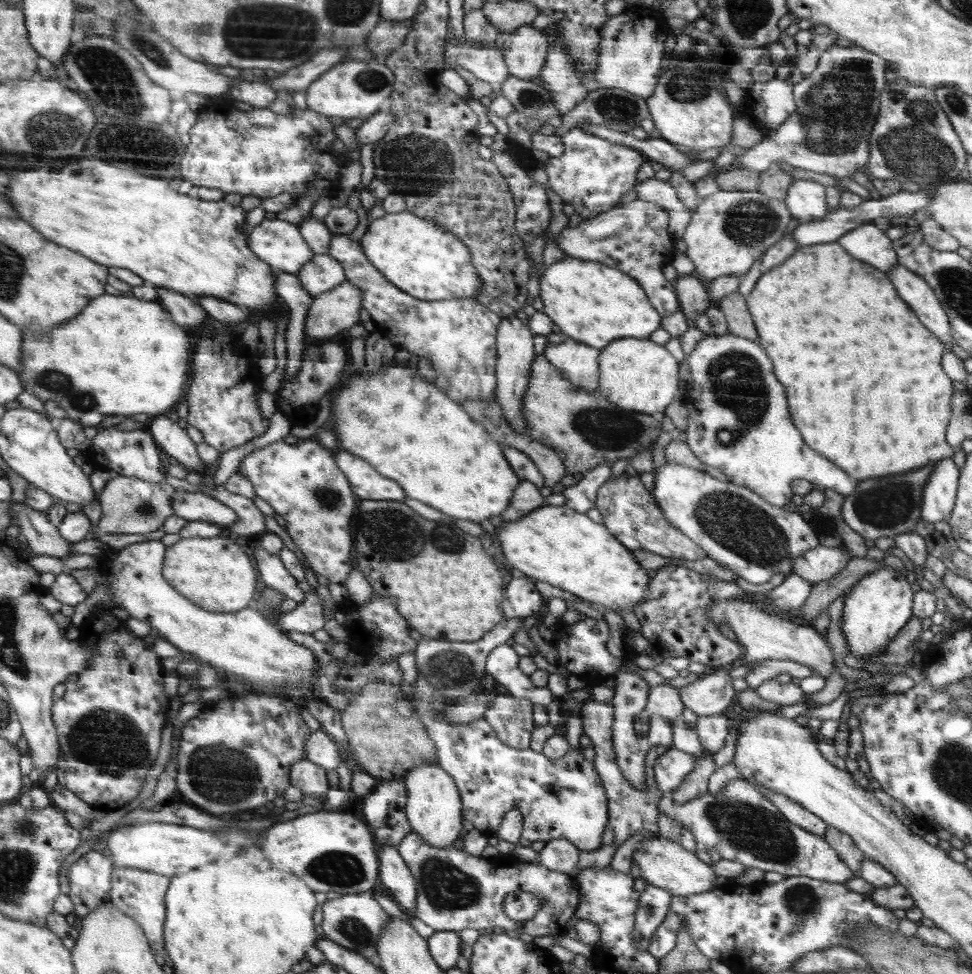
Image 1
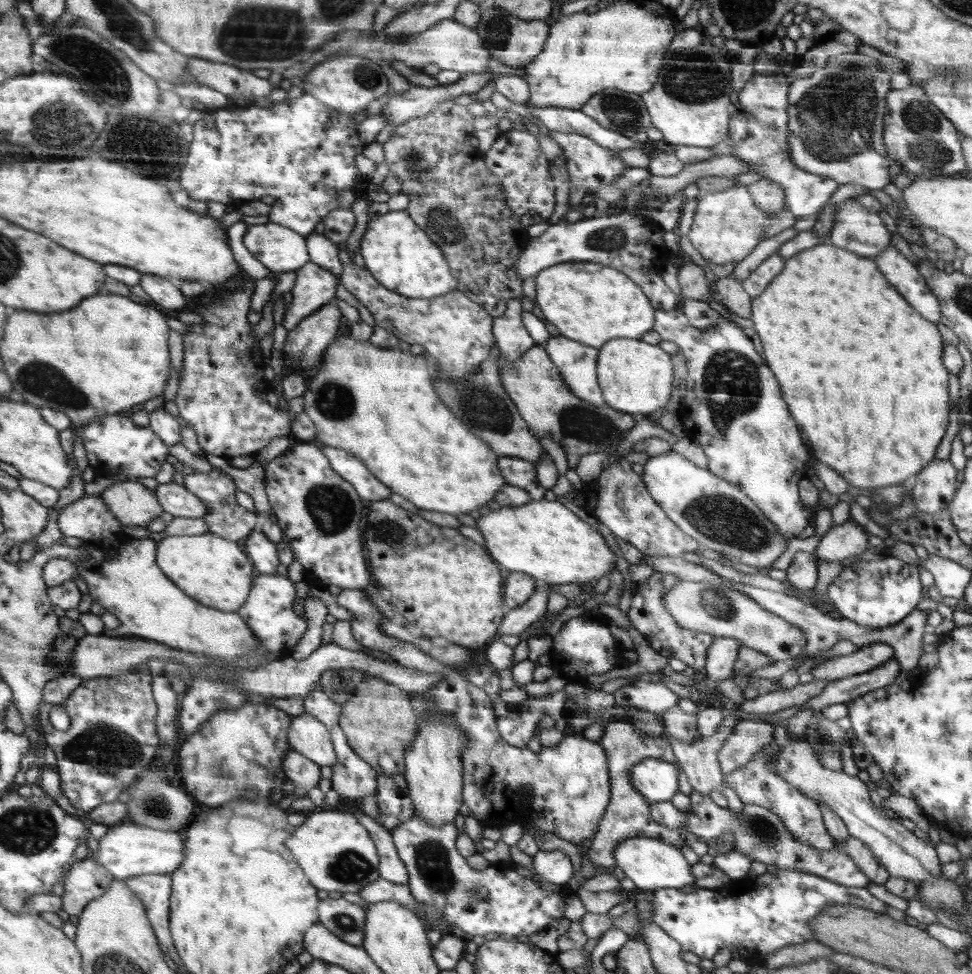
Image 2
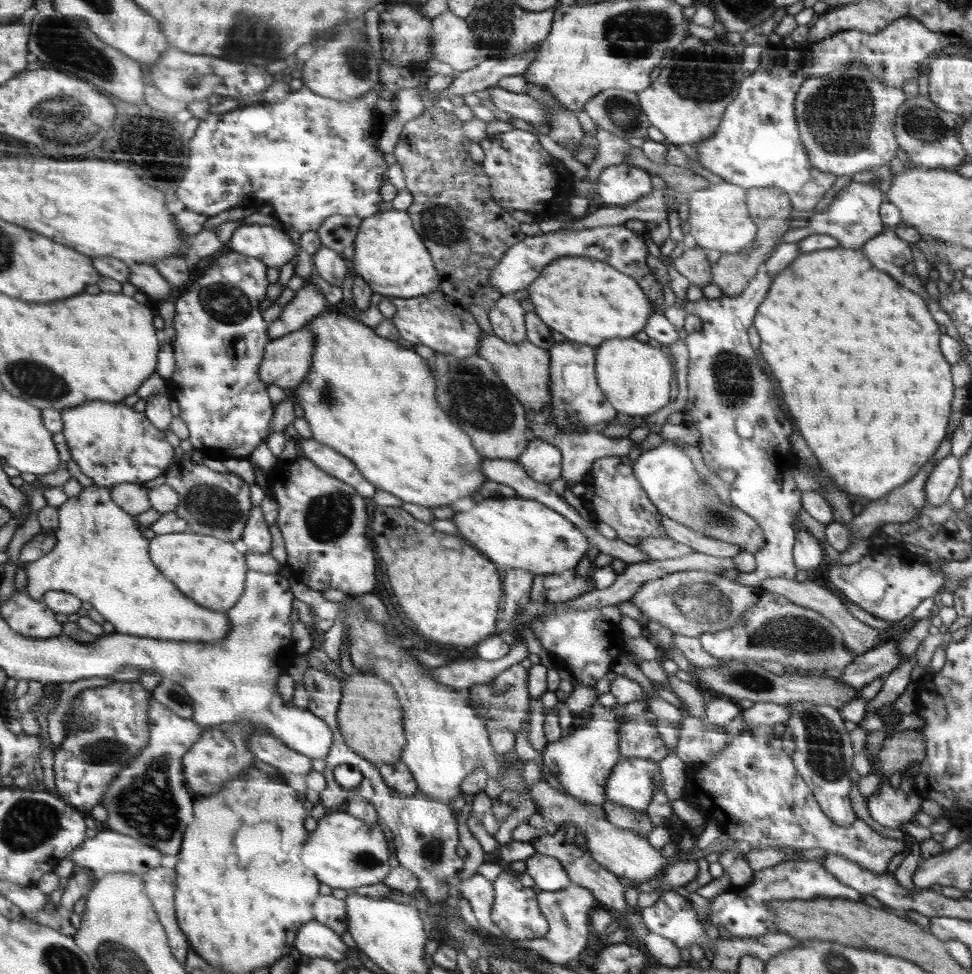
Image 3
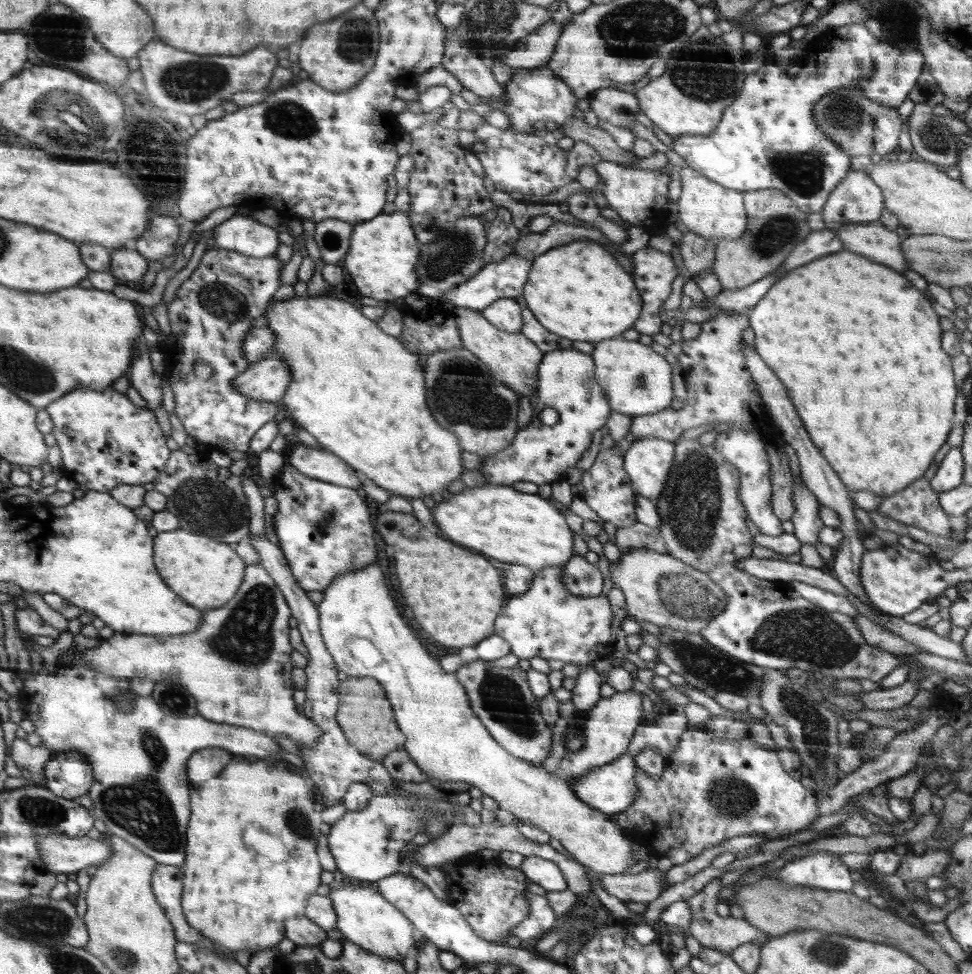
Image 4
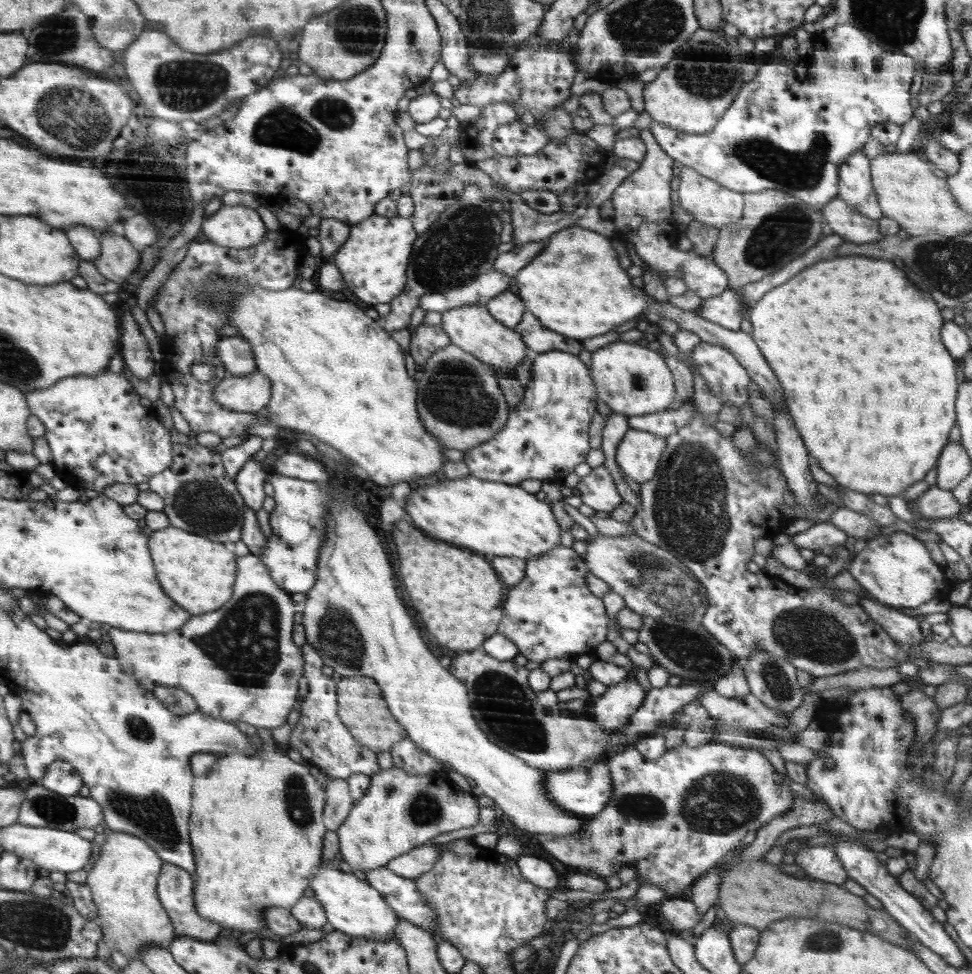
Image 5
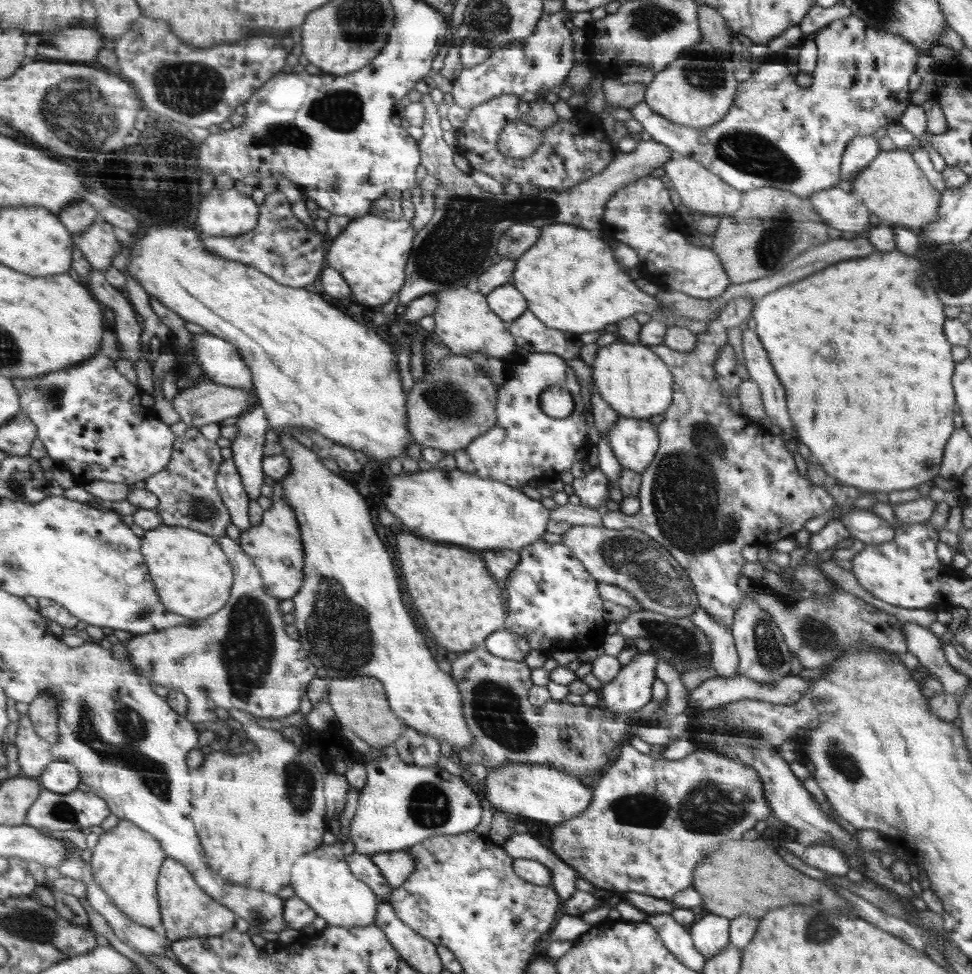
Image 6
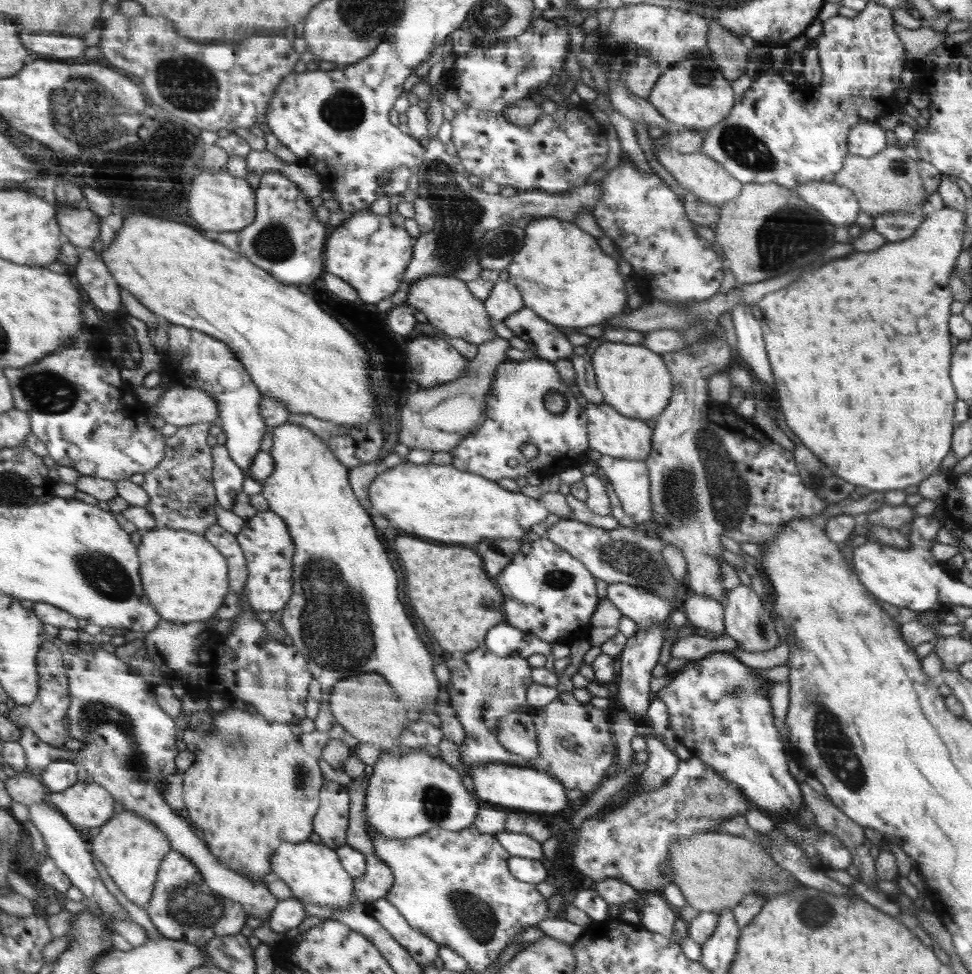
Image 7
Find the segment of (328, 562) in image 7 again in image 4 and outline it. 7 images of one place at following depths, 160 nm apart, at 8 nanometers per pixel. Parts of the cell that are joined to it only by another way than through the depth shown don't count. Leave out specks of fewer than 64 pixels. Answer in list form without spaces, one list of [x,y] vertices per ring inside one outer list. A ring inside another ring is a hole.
[[[378,561],[352,573],[339,575],[322,593],[324,599],[316,604],[320,614],[320,632],[337,670],[342,670],[348,677],[371,677],[380,682],[396,714],[397,724],[408,737],[404,746],[406,752],[428,772],[429,778],[438,778],[442,782],[462,781],[480,788],[484,795],[498,802],[499,808],[509,810],[516,821],[526,822],[544,830],[550,837],[556,838],[562,848],[566,848],[579,863],[601,876],[623,873],[636,864],[631,840],[610,822],[610,815],[586,804],[570,784],[558,775],[546,771],[543,766],[533,765],[521,757],[515,757],[490,736],[473,711],[465,686],[457,680],[455,674],[446,674],[440,668],[438,660],[434,660],[426,652],[426,648],[422,648],[420,642],[414,638],[412,630],[406,624],[406,618],[398,614],[396,602],[392,600],[384,584],[384,574],[378,566]]]

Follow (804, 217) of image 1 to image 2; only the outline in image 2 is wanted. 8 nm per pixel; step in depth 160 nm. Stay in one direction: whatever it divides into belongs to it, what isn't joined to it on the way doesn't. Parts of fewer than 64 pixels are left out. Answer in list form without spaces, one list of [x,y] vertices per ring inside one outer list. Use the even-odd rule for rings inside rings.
[[[840,30],[833,38],[824,42],[816,43],[810,50],[799,57],[799,62],[796,64],[796,70],[790,74],[772,74],[771,75],[754,75],[739,93],[738,101],[734,104],[734,120],[730,122],[730,141],[732,144],[731,155],[736,155],[741,161],[744,161],[748,166],[750,172],[758,173],[764,176],[765,179],[781,184],[785,189],[785,204],[786,210],[791,211],[794,216],[810,216],[816,213],[821,213],[822,206],[830,200],[830,196],[836,192],[838,183],[826,176],[820,176],[806,172],[805,169],[798,168],[792,161],[792,151],[790,146],[791,134],[789,130],[789,90],[792,85],[799,79],[811,76],[814,72],[820,71],[822,67],[830,62],[838,55],[848,55],[850,53],[858,52],[857,46],[864,44],[858,36],[847,30]]]

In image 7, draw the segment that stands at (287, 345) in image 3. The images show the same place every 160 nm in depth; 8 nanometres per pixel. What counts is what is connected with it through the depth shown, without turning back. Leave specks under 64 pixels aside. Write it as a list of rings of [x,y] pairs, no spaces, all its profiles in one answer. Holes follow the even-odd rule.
[[[170,385],[162,393],[152,411],[162,416],[168,424],[185,427],[202,422],[214,422],[219,417],[217,401],[199,388]]]

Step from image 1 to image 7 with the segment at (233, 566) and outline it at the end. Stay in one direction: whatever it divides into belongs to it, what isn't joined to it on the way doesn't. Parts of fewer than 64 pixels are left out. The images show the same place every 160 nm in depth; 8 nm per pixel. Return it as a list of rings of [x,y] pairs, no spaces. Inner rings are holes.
[[[154,528],[143,533],[139,549],[146,590],[164,620],[175,623],[207,621],[222,606],[228,594],[228,558],[224,558],[206,537],[187,530]]]

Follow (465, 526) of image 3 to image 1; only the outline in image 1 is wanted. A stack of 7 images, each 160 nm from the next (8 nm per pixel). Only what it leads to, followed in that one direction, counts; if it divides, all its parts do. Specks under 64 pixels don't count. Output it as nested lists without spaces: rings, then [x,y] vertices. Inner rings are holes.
[[[543,504],[529,512],[516,522],[504,522],[502,527],[496,527],[498,540],[504,560],[516,570],[534,581],[549,583],[568,591],[583,601],[602,605],[615,613],[622,610],[634,611],[634,608],[644,603],[652,583],[652,575],[634,560],[633,554],[624,548],[617,538],[602,524],[596,524],[586,518],[586,514],[574,509],[570,510],[565,504],[553,506]]]

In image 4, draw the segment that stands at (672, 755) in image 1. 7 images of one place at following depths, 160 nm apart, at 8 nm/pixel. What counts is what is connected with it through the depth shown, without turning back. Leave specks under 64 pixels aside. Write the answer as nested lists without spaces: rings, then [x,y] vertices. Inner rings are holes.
[[[626,752],[616,760],[601,767],[593,767],[585,775],[568,779],[568,784],[586,804],[607,815],[624,812],[633,806],[637,799],[637,765],[633,757]]]

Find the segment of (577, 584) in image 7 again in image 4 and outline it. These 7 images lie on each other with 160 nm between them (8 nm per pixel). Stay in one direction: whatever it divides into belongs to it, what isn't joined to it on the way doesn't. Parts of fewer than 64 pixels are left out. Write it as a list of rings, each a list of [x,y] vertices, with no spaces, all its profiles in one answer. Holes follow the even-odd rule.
[[[547,567],[534,571],[533,584],[524,594],[512,595],[510,603],[506,604],[506,612],[502,612],[502,620],[498,620],[496,633],[504,637],[511,646],[510,652],[519,659],[534,657],[546,660],[562,660],[564,663],[581,665],[581,673],[576,678],[576,687],[572,690],[572,704],[580,712],[590,711],[601,699],[600,687],[604,684],[603,677],[596,669],[589,664],[600,658],[605,658],[608,652],[604,648],[612,634],[610,634],[610,622],[612,622],[612,610],[608,604],[608,598],[603,594],[596,596],[574,596],[566,590],[565,576],[566,570],[562,567]]]

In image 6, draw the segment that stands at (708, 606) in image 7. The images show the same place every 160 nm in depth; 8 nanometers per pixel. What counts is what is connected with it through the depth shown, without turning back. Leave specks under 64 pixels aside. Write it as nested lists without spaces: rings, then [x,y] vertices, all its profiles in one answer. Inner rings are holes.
[[[698,606],[692,617],[694,626],[698,627],[710,639],[711,668],[716,670],[719,678],[732,679],[740,674],[740,657],[733,639],[732,630],[717,618],[710,617],[706,610]]]

